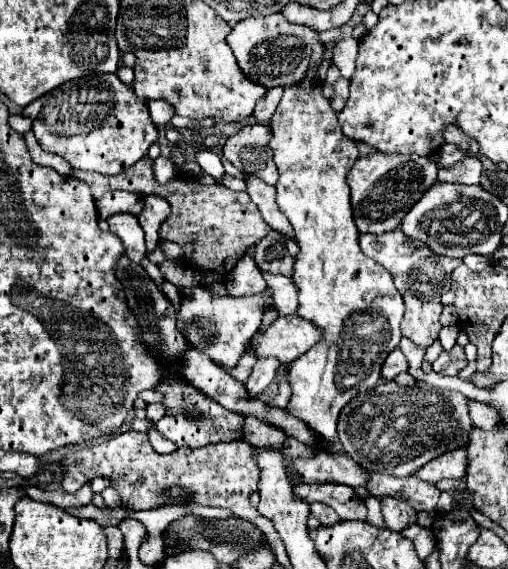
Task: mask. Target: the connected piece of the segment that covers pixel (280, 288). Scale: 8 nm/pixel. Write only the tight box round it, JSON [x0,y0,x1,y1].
[262,273,296,315]

